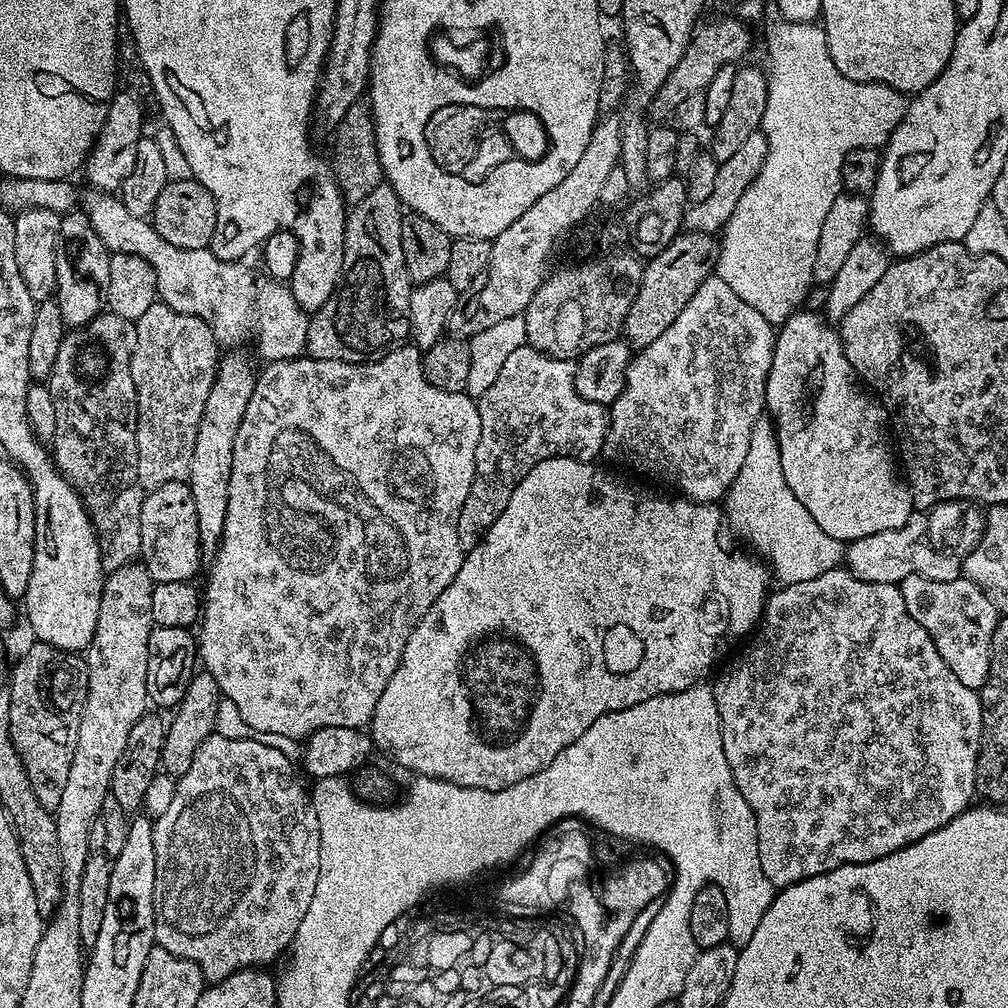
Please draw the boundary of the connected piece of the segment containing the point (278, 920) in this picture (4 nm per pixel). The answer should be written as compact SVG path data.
M215 734L208 736L206 742L194 754L194 762L190 770L182 774L176 781L174 799L166 814L155 817L152 825L154 834L154 862L156 863L156 938L159 947L170 950L178 958L186 958L194 962L202 970L205 981L219 982L230 974L241 972L243 968L260 968L268 966L279 952L289 951L294 934L306 918L306 910L310 907L310 898L314 898L314 886L318 886L320 873L320 827L318 814L312 805L309 789L304 789L302 781L296 777L293 757L282 754L282 750L274 750L274 746L266 746L255 740L239 740L238 738L222 738Z

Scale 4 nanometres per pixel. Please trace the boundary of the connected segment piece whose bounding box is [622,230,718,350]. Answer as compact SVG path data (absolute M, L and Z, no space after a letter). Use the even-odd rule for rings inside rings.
M684 230L673 236L671 242L657 256L651 257L644 264L644 273L642 282L638 286L638 294L634 294L634 302L630 302L630 310L624 319L623 339L636 350L650 346L650 342L656 341L668 329L670 322L674 322L674 318L678 318L678 314L682 314L686 302L690 302L690 298L694 298L694 290L698 290L698 286L702 286L702 282L706 282L706 278L713 275L717 255L718 240L711 232Z

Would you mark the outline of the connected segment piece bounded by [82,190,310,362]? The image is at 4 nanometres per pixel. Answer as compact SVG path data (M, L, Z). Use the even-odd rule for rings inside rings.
M88 190L82 211L88 215L88 221L109 253L134 254L150 262L159 303L178 314L202 318L202 322L210 326L221 349L239 349L243 345L240 343L249 336L256 343L255 355L260 355L261 361L295 360L305 355L310 316L297 302L287 283L271 278L259 280L247 268L247 263L218 258L211 247L186 250L182 246L173 246L158 234L151 219L130 214L119 195Z

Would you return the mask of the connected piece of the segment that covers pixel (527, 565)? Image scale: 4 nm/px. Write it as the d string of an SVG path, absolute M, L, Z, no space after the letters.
M555 456L549 460L538 462L538 466L531 468L512 489L510 502L506 502L506 510L502 510L502 514L498 514L498 518L489 526L481 540L473 548L465 551L462 566L458 570L458 574L454 574L454 582L450 582L450 586L446 586L446 590L442 590L442 594L438 594L438 602L434 602L434 606L430 606L430 610L426 610L426 614L418 622L414 634L410 634L410 642L406 642L406 650L402 650L398 670L394 670L390 682L386 682L386 690L382 690L382 698L378 698L378 706L374 706L374 714L370 721L370 735L373 745L379 751L381 748L390 759L397 760L406 771L412 772L411 774L416 776L429 776L435 780L445 780L454 786L490 790L491 792L514 786L514 782L522 782L522 778L530 778L541 772L546 766L550 766L550 762L554 762L554 758L558 758L558 754L563 748L570 746L570 742L578 742L578 738L582 738L582 734L586 734L586 730L590 730L590 726L594 726L594 722L598 722L598 718L602 718L606 713L626 710L638 702L646 702L655 696L666 696L670 692L681 692L701 683L705 679L704 675L716 663L719 665L729 655L728 647L735 640L741 639L740 641L743 641L759 625L760 617L764 615L764 604L770 595L770 587L768 588L770 569L763 559L757 558L755 555L752 557L747 556L744 552L727 552L724 549L724 544L720 541L722 512L716 504L695 504L693 500L683 498L671 500L668 496L643 496L642 493L635 492L630 485L623 484L618 477L611 476L606 469L595 468L596 466L595 463L584 463L568 456Z

